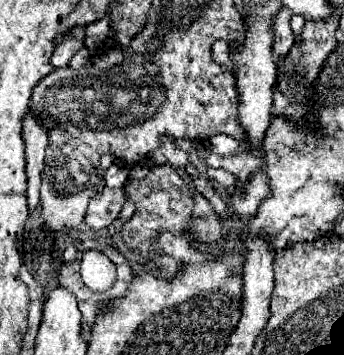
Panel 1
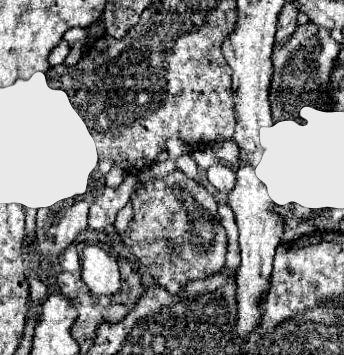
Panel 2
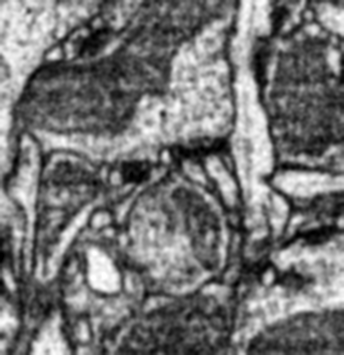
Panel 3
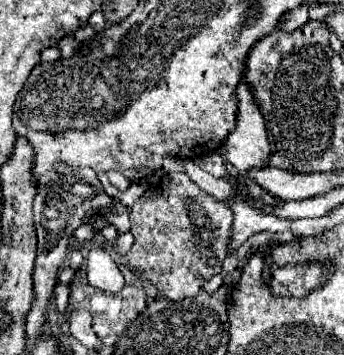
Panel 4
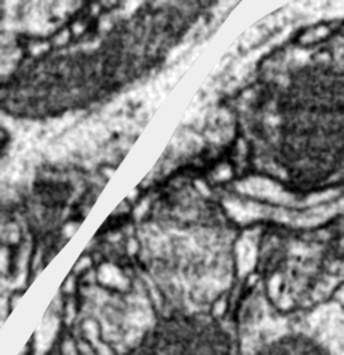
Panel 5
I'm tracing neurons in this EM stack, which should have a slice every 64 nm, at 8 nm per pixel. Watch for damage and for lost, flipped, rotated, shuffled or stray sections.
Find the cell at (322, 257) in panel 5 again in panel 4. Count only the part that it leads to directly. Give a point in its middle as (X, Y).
(289, 281)

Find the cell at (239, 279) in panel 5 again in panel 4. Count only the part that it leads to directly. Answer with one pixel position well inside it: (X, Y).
(247, 222)

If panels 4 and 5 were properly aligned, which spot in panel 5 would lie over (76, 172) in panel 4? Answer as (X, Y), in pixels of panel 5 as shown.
(64, 161)

